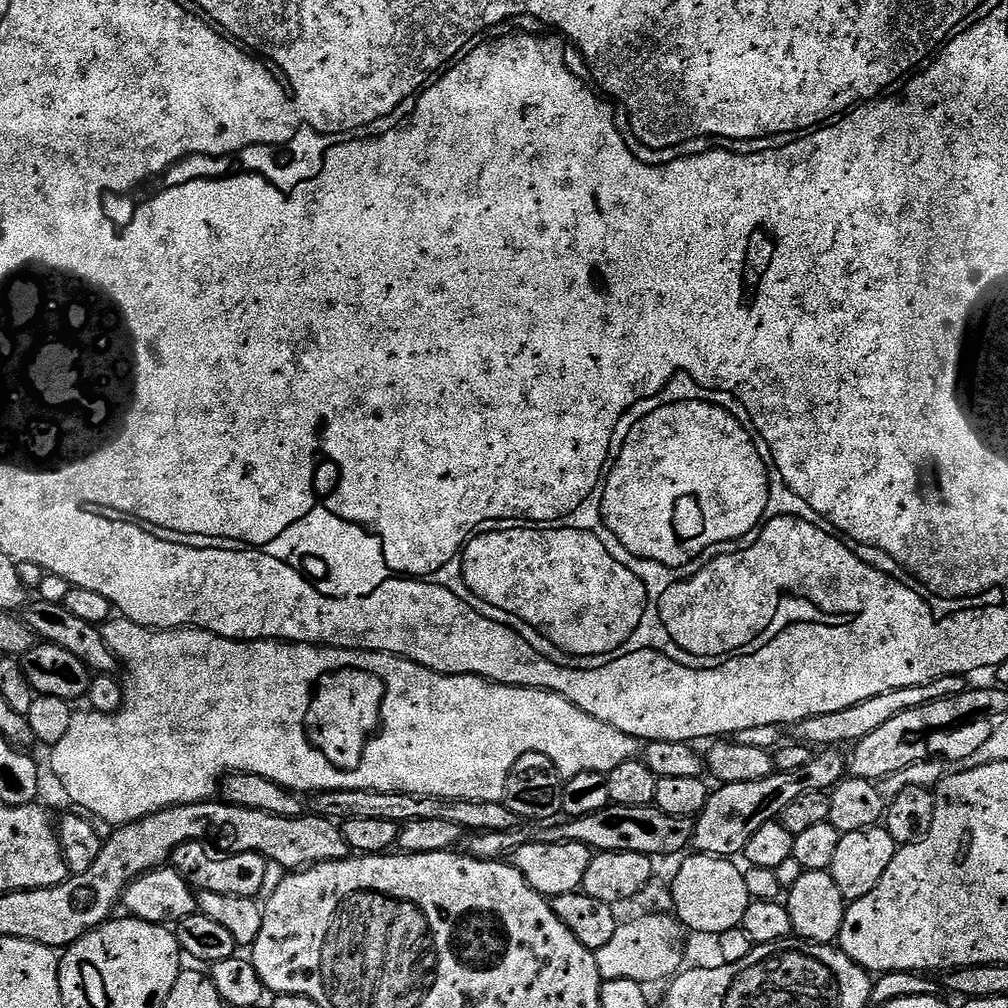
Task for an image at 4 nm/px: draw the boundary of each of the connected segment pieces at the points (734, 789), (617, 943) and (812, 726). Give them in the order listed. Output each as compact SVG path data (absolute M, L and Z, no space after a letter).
M820 750L813 755L806 766L798 766L798 770L782 772L773 771L771 776L762 778L758 782L734 782L720 784L709 795L706 806L695 817L692 830L691 847L697 853L706 856L722 856L736 858L741 855L750 842L754 830L758 826L773 823L781 812L798 798L798 794L807 792L828 792L836 787L846 776L846 756L840 750Z
M643 913L637 916L626 923L619 923L613 937L596 952L598 970L603 981L626 978L651 986L678 974L684 947L684 930L680 922L670 914Z
M943 676L937 680L932 680L928 684L886 690L886 694L874 694L874 698L866 698L866 702L858 702L846 710L806 718L802 723L795 725L795 739L809 746L855 745L856 741L866 738L866 734L874 734L874 730L879 730L885 722L890 722L890 718L902 714L902 710L914 710L914 706L926 706L926 702L934 702L938 698L962 694L966 691L964 682L966 682L964 676Z

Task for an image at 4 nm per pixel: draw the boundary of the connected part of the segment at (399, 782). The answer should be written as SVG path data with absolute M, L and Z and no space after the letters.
M113 618L103 625L102 628L106 642L110 646L110 650L116 655L117 661L132 675L134 683L140 687L140 692L125 691L122 696L122 703L117 707L115 712L92 712L92 725L88 728L88 736L76 736L72 732L67 732L62 737L62 742L51 745L52 752L52 772L60 779L60 784L64 787L64 792L83 810L89 817L95 818L97 821L105 820L111 826L123 826L132 824L136 820L146 818L150 814L160 812L163 808L172 808L175 804L185 803L188 798L208 798L211 792L217 791L218 785L229 772L249 772L250 774L258 774L262 778L270 778L274 782L278 782L283 788L291 788L297 794L305 794L304 792L312 792L311 794L319 794L322 792L333 792L334 790L370 790L371 792L409 792L410 794L426 794L434 798L450 798L451 800L473 800L474 802L501 802L504 799L504 791L506 790L506 778L510 778L510 770L514 770L514 762L518 762L518 758L522 758L522 754L546 754L546 758L550 758L550 762L554 762L554 766L560 771L561 777L569 778L574 775L582 774L584 771L600 772L607 774L618 770L618 766L622 766L622 762L627 760L635 760L641 755L641 741L636 740L630 734L622 734L622 730L614 730L614 726L610 726L606 722L598 722L598 718L594 718L590 714L586 714L578 706L574 706L565 696L560 696L557 692L546 692L542 688L515 688L509 684L493 684L491 680L484 680L481 676L444 676L440 672L432 672L429 668L418 666L409 660L403 660L400 656L391 656L385 652L357 652L350 648L330 648L327 646L317 646L314 644L293 644L291 642L281 642L278 640L227 640L221 636L216 636L213 632L204 632L200 628L174 628L171 630L153 630L151 628L143 628L134 622L123 618Z

